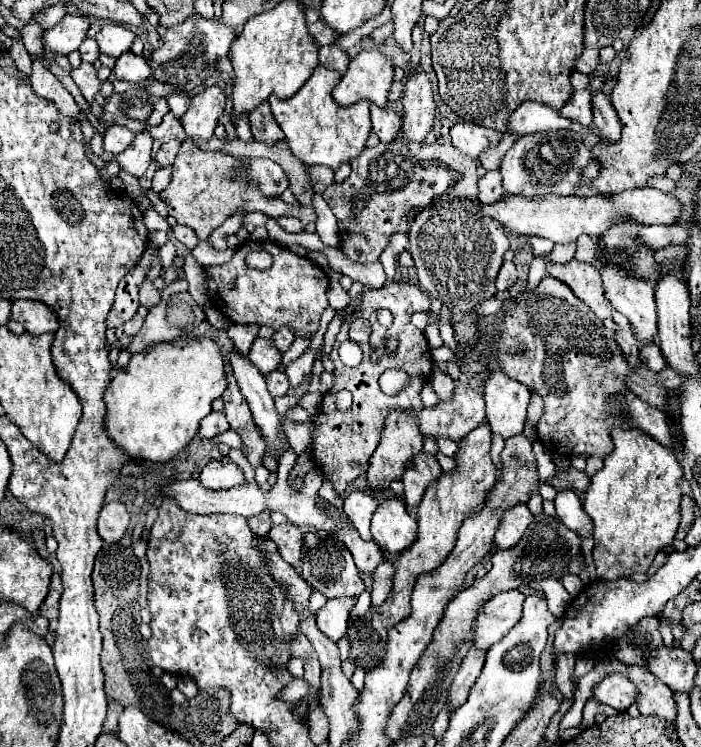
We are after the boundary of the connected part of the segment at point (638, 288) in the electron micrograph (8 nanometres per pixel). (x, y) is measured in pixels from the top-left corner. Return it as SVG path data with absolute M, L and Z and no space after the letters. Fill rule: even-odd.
M604 264L600 268L602 274L602 284L604 284L604 292L606 292L606 300L628 318L628 322L634 328L634 336L640 342L656 342L656 334L658 334L658 324L656 324L656 302L654 302L654 284L646 282L642 278L632 278L628 276L624 270L616 268L614 264Z

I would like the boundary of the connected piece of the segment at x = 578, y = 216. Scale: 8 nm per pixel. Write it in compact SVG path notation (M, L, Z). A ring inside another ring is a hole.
M640 188L640 190L628 190L628 192L620 192L618 196L588 196L588 198L580 198L580 196L508 196L506 200L500 200L500 202L496 202L496 204L480 204L480 202L476 202L478 206L480 206L480 210L486 214L486 216L490 216L490 218L494 218L494 220L498 220L500 224L504 224L504 226L508 226L510 230L514 230L516 234L524 234L524 236L540 236L540 238L548 238L548 240L552 240L552 242L556 242L556 244L570 244L570 242L576 242L576 238L580 236L580 234L588 234L588 236L598 236L598 234L602 234L602 232L606 232L612 224L616 224L618 220L622 220L622 218L628 218L628 220L636 220L636 222L640 222L640 224L674 224L674 222L678 222L680 218L682 218L682 204L680 204L680 200L674 196L674 194L664 194L664 192L660 192L660 190L656 190L656 188Z

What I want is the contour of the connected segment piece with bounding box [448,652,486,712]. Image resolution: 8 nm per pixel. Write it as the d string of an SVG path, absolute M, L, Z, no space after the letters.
M468 652L468 656L462 660L462 666L460 666L458 674L454 676L454 682L452 682L450 694L448 694L450 712L454 712L454 708L462 706L464 700L468 698L468 692L474 686L476 678L484 666L484 658L486 658L486 652Z

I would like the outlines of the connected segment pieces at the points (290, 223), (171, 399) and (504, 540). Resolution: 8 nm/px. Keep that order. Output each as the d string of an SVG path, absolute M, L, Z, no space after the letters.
M282 216L282 218L278 218L278 224L286 230L286 232L294 232L294 234L298 234L298 232L304 232L304 224L298 220L298 218L290 218L290 216Z
M190 338L180 342L158 342L136 352L126 368L120 368L110 380L104 402L106 402L106 430L116 444L132 458L148 462L166 462L176 456L198 432L198 424L212 412L212 400L220 398L226 390L226 364L220 348L210 338Z
M518 504L518 506L506 510L504 518L496 530L494 544L500 550L514 548L520 542L520 538L526 534L526 528L532 524L532 520L534 520L534 516L526 504Z

